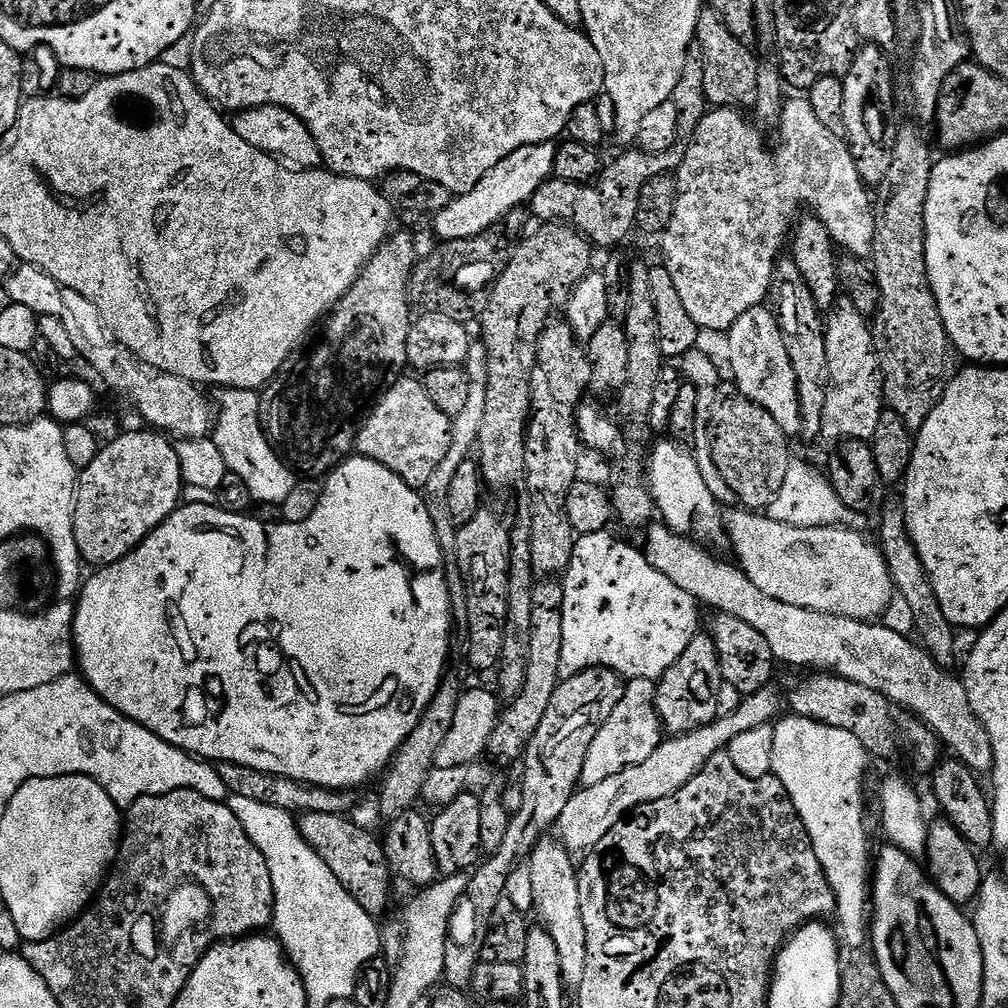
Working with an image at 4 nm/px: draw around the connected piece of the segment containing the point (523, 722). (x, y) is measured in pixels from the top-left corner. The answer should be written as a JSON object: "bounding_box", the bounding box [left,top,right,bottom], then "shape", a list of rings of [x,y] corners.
{"bounding_box":[487,578,564,764],"shape":[[[544,578],[533,587],[534,607],[531,608],[530,621],[530,662],[526,666],[526,680],[518,698],[507,701],[506,707],[499,713],[499,720],[490,734],[487,755],[508,764],[511,760],[519,761],[528,747],[534,730],[538,730],[550,698],[560,685],[559,667],[562,657],[562,622],[563,622],[564,585],[559,579]]]}

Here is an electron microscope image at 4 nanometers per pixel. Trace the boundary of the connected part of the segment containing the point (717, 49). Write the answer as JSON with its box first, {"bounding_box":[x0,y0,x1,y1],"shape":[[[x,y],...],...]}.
{"bounding_box":[696,10,760,106],"shape":[[[711,10],[701,11],[696,27],[696,38],[702,46],[705,56],[705,98],[712,106],[744,106],[755,105],[756,87],[758,86],[758,66],[760,60],[757,53],[751,52],[749,45],[743,40],[734,38],[726,26],[726,22]]]}

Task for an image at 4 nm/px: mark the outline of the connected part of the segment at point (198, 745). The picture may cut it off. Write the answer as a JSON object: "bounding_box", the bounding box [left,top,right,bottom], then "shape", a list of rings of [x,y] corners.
{"bounding_box":[72,454,454,790],"shape":[[[356,454],[343,460],[337,468],[332,469],[323,481],[322,487],[324,493],[314,510],[314,514],[310,514],[310,518],[306,518],[306,522],[298,522],[297,524],[283,522],[263,524],[260,520],[251,520],[251,515],[227,512],[217,508],[215,504],[184,504],[177,507],[175,512],[171,512],[129,556],[123,556],[118,562],[103,565],[99,570],[93,571],[96,573],[92,577],[89,575],[83,581],[78,599],[75,601],[76,617],[72,623],[72,642],[76,645],[75,663],[78,665],[79,675],[84,677],[85,682],[106,703],[114,706],[114,710],[118,710],[126,718],[138,722],[143,728],[150,730],[170,746],[180,748],[197,758],[203,758],[205,761],[234,762],[242,766],[250,766],[256,771],[264,771],[266,774],[285,776],[304,785],[334,789],[356,790],[359,789],[359,784],[366,783],[371,776],[377,775],[376,777],[379,777],[391,764],[392,757],[400,749],[402,742],[406,742],[410,730],[414,730],[414,726],[418,726],[426,706],[432,701],[441,680],[446,675],[444,667],[448,664],[448,651],[452,648],[454,621],[448,583],[444,577],[444,555],[438,546],[438,536],[434,534],[434,522],[430,522],[430,512],[426,510],[423,495],[417,489],[411,488],[406,482],[402,482],[402,478],[398,478],[398,474],[386,470],[386,466]]]}

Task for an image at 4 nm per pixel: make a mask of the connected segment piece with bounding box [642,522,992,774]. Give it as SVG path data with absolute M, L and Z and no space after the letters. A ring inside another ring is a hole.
M656 522L647 529L646 535L648 535L648 541L642 544L642 551L647 556L650 566L657 568L658 572L664 574L669 578L670 582L674 582L675 585L680 586L682 590L686 590L686 593L692 595L694 599L699 601L701 605L706 605L715 610L717 613L725 612L730 614L734 618L742 618L742 622L746 622L750 626L754 626L754 630L758 630L758 634L762 634L762 638L766 638L766 642L770 642L770 650L776 655L777 661L781 665L793 664L796 668L808 668L804 670L834 670L835 675L846 678L850 682L858 682L858 686L870 686L870 690L878 690L888 700L891 700L893 704L903 708L905 711L912 713L916 719L921 720L925 726L931 728L932 733L939 738L941 745L945 749L948 748L953 757L957 760L961 760L967 768L971 768L973 772L977 774L988 774L992 771L992 743L990 742L990 734L986 734L986 730L982 726L982 722L974 714L974 710L970 706L970 698L966 694L963 683L959 679L956 680L945 669L932 660L932 657L925 652L915 639L907 640L900 632L895 632L892 628L887 628L886 625L880 624L884 622L869 622L867 620L855 620L854 618L846 618L845 616L835 616L834 614L822 614L818 610L806 610L802 606L786 606L786 602L778 602L778 598L770 598L770 594L762 594L762 590L758 590L758 586L754 586L754 582L750 582L750 578L745 572L740 569L735 563L729 562L726 564L724 561L719 560L716 556L711 556L707 552L703 543L697 542L691 535L675 532L673 528L669 528L667 524L663 522Z

